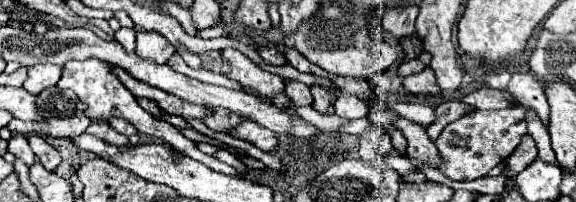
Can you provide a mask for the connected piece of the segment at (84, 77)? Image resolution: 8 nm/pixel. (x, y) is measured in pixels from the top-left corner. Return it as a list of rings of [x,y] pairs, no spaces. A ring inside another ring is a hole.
[[[94,58],[92,60],[84,60],[84,62],[78,62],[78,60],[70,60],[64,64],[62,68],[62,78],[58,82],[60,88],[70,88],[74,90],[74,94],[88,104],[88,116],[92,120],[108,120],[110,116],[116,116],[116,118],[124,118],[128,120],[130,124],[134,124],[138,128],[138,132],[144,132],[148,136],[154,136],[154,138],[162,138],[166,144],[174,146],[176,150],[188,154],[192,160],[198,160],[202,164],[206,164],[208,168],[216,170],[216,172],[222,172],[222,174],[230,174],[230,176],[240,176],[232,166],[216,160],[214,156],[206,156],[198,150],[198,146],[194,142],[190,142],[188,138],[184,138],[172,124],[164,122],[164,120],[156,120],[152,114],[148,114],[144,108],[140,108],[140,104],[136,102],[134,94],[118,80],[118,76],[112,72],[112,66],[108,66],[106,62],[96,62]]]

